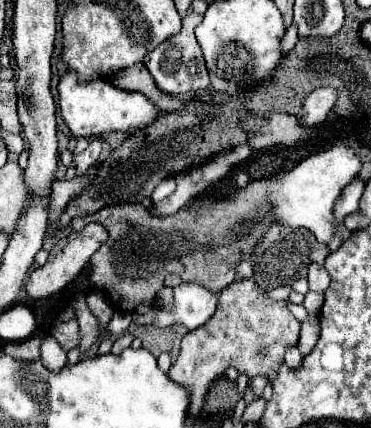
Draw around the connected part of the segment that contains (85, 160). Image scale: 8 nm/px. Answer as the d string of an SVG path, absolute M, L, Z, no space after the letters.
M94 138L94 140L90 140L90 144L88 144L88 148L84 152L74 154L74 160L68 166L68 170L66 170L66 178L76 178L76 176L84 174L90 166L94 166L98 162L100 148L102 148L100 146L100 138Z

